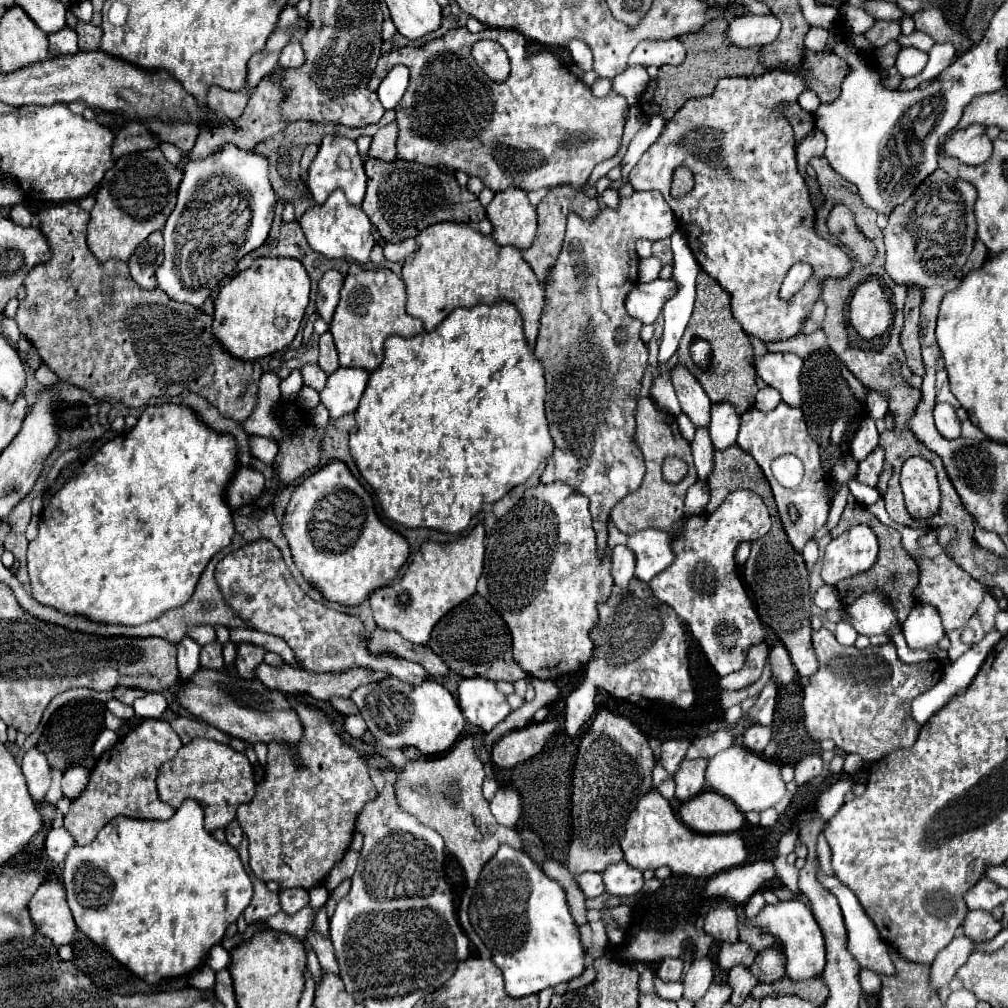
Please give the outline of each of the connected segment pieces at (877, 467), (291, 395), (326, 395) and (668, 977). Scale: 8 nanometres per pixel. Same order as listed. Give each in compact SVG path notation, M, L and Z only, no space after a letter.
M876 447L862 463L858 463L858 481L876 487L878 477L882 473L882 463L884 463L884 451L882 447Z
M292 369L292 373L282 379L280 383L280 393L282 393L282 399L284 401L294 401L298 391L302 387L302 375L300 375L300 369Z
M342 367L328 377L326 387L320 391L320 401L330 411L330 419L340 419L342 415L356 411L368 377L368 371Z
M664 959L660 969L658 969L658 977L662 981L678 981L682 975L682 961L680 959Z

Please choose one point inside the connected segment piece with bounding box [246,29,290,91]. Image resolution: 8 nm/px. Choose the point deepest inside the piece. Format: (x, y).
(264, 61)

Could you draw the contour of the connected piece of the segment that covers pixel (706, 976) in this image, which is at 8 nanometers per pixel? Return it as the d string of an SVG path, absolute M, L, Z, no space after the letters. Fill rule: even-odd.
M708 957L694 961L682 979L684 999L690 999L692 1003L702 999L702 995L712 985L712 977L714 977L714 965Z

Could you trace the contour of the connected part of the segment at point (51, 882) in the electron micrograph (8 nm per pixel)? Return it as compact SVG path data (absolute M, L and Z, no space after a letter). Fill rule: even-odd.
M48 879L38 887L28 909L36 929L52 939L54 945L64 945L74 939L76 925L66 903L64 887L56 879Z

